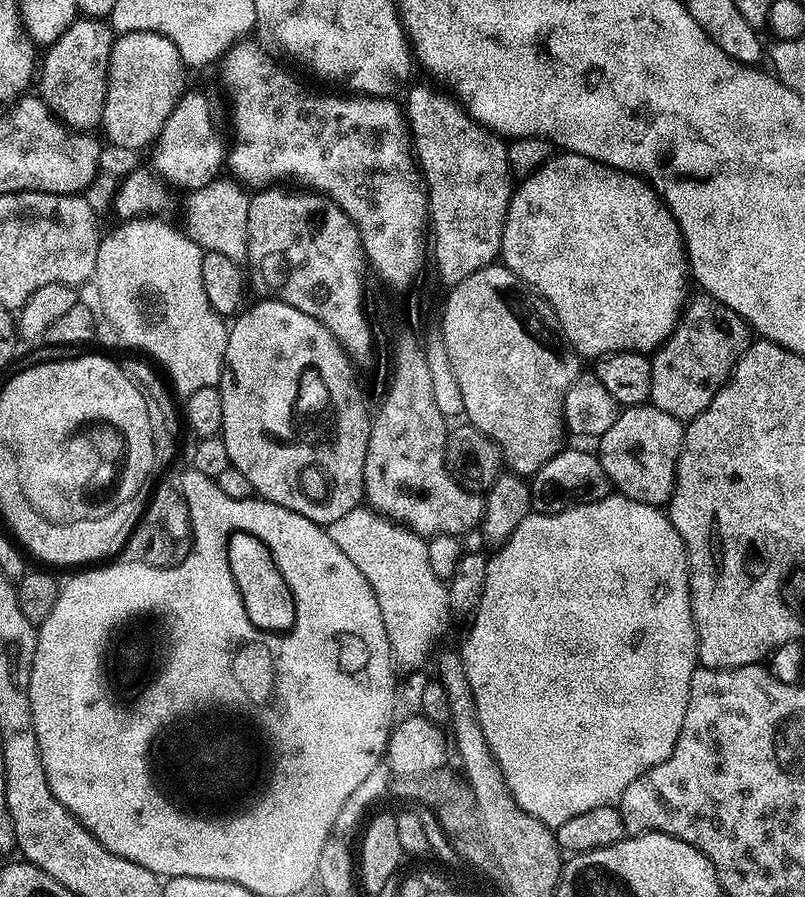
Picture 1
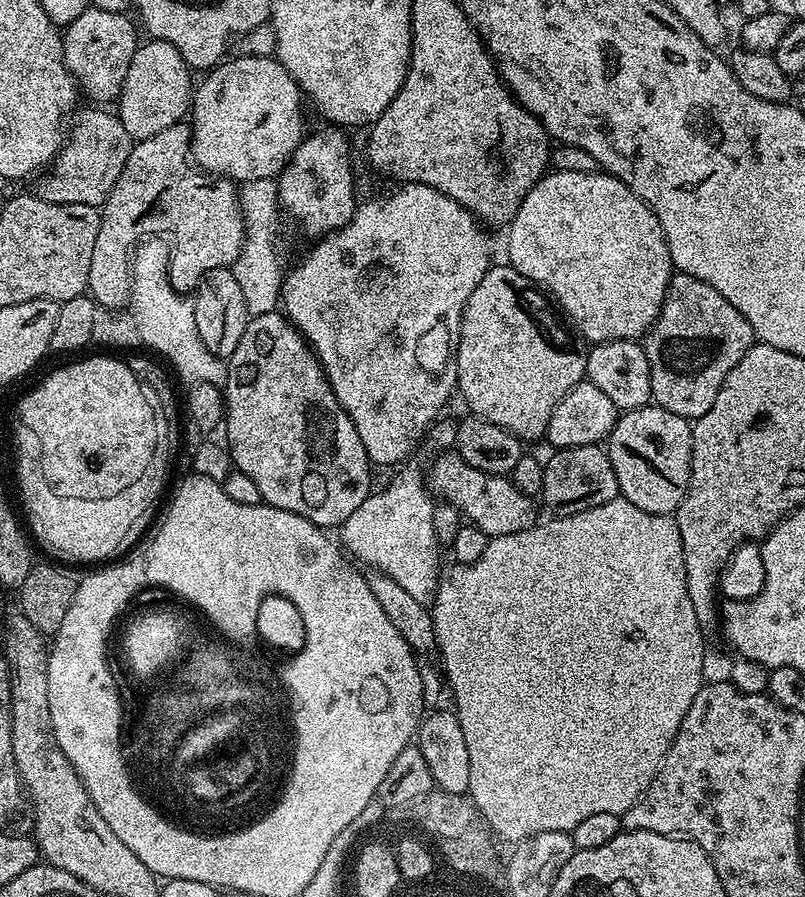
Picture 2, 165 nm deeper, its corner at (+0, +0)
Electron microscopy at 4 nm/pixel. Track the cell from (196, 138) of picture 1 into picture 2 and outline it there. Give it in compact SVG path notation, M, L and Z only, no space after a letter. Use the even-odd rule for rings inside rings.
M236 54L236 57L234 57L233 60L231 60L231 58L225 59L223 62L217 64L215 68L211 69L211 71L209 71L205 76L208 77L206 77L205 80L201 82L201 84L199 81L199 83L195 85L194 95L190 101L190 127L192 130L192 142L190 145L191 163L193 160L193 162L196 163L197 166L200 167L202 171L208 172L204 174L211 174L213 177L216 178L227 178L233 182L247 182L249 180L271 180L273 178L279 177L279 174L282 171L282 169L284 169L284 167L288 165L288 159L290 159L294 155L294 153L296 153L296 148L298 147L298 145L304 142L304 138L306 135L306 127L304 128L304 104L306 108L306 100L300 91L298 82L294 82L294 78L292 77L292 75L290 75L286 71L286 69L282 67L282 65L280 65L279 60L273 58L272 56L246 56L243 54Z

